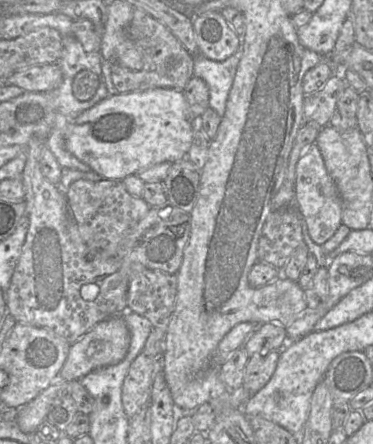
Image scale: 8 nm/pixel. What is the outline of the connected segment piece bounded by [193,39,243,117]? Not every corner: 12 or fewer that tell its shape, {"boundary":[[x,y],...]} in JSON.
{"boundary":[[243,53],[223,62],[193,57],[193,76],[209,88],[209,107],[223,117]]}

